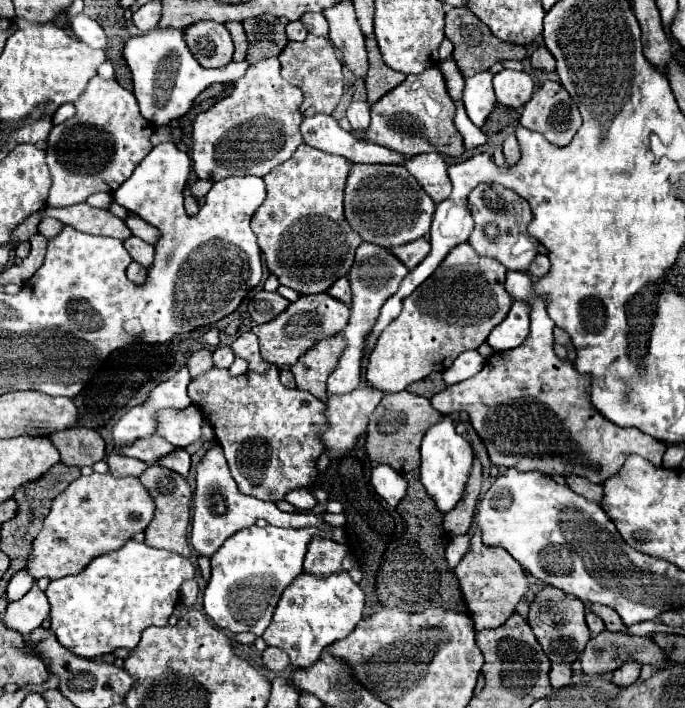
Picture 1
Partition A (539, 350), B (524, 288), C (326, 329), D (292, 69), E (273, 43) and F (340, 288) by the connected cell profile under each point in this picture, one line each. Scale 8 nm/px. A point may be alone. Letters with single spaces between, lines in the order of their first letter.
A B
C
D
E
F

